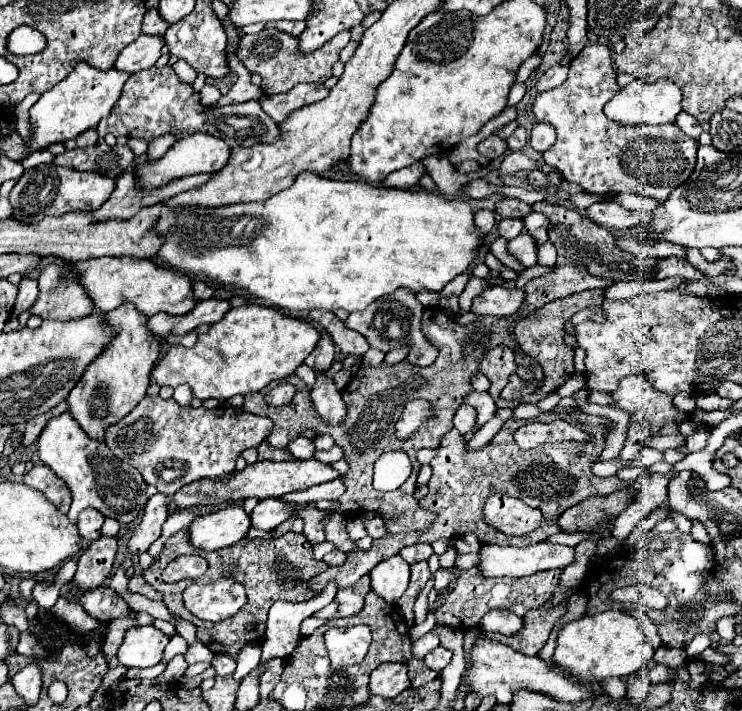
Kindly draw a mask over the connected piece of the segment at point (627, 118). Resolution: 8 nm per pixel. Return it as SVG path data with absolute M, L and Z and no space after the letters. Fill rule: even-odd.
M661 78L653 84L633 80L629 86L619 90L613 100L605 104L605 114L621 124L669 124L675 122L677 114L681 112L681 90L675 82L669 82L667 78Z

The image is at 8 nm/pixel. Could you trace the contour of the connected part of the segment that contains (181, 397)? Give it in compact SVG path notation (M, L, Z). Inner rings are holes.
M177 386L177 388L175 388L173 398L177 400L177 404L179 404L179 406L189 406L189 402L191 402L193 394L191 394L189 386Z

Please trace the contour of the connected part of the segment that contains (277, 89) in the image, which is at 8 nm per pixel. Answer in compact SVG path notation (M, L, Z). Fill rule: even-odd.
M265 28L253 36L241 36L239 46L237 46L237 56L247 66L249 72L261 74L263 94L273 96L273 94L285 94L295 84L301 84L301 82L323 84L327 78L331 78L331 68L339 60L339 52L347 46L349 40L351 40L351 32L345 30L345 32L339 32L337 36L333 36L329 42L325 42L315 52L303 54L303 52L299 52L299 38L297 36L289 36L277 28L273 28L273 30Z

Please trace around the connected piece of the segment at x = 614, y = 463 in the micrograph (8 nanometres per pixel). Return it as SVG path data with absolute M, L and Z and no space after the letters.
M613 458L613 460L609 460L609 462L597 462L597 464L593 464L593 472L597 474L597 476L613 476L613 474L617 474L623 466L627 466L627 464L631 464L633 460L623 460L623 458Z

